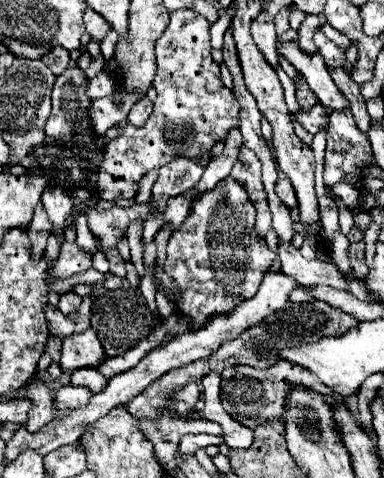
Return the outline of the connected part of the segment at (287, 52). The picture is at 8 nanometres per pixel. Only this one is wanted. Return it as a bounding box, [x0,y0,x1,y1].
[277,40,349,110]

